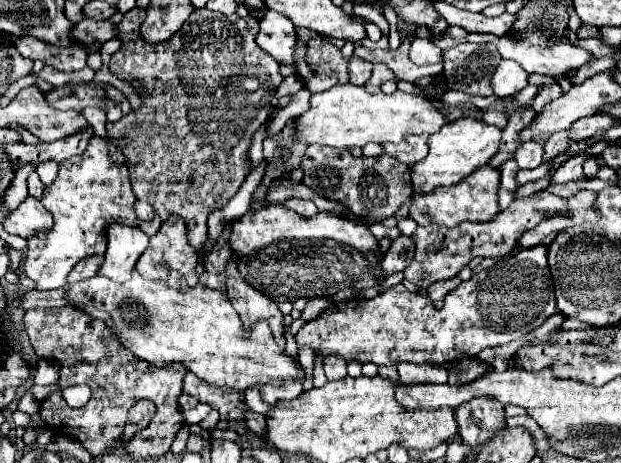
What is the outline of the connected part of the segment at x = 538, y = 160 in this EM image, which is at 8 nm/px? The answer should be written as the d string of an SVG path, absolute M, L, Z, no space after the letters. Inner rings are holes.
M527 141L521 145L517 157L515 157L517 165L521 169L535 169L543 163L543 143L539 141Z

